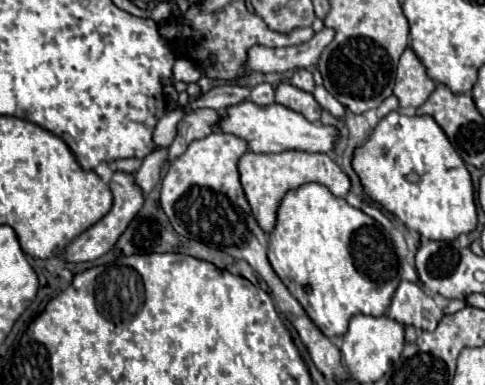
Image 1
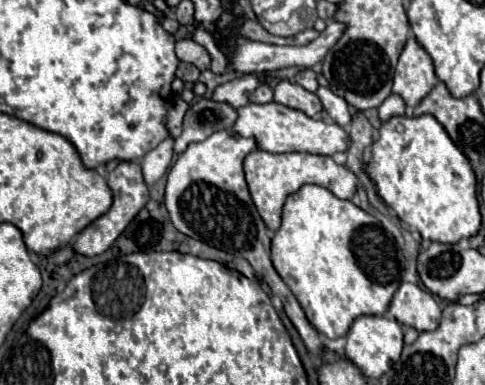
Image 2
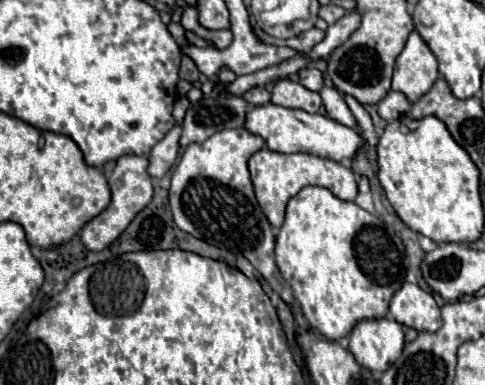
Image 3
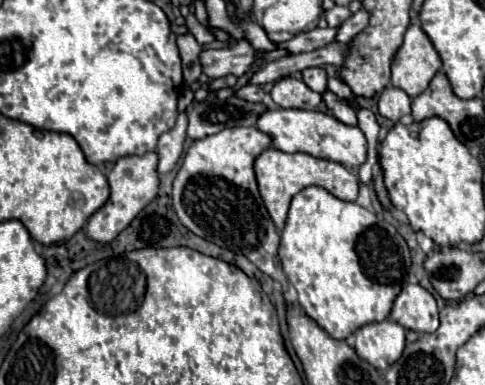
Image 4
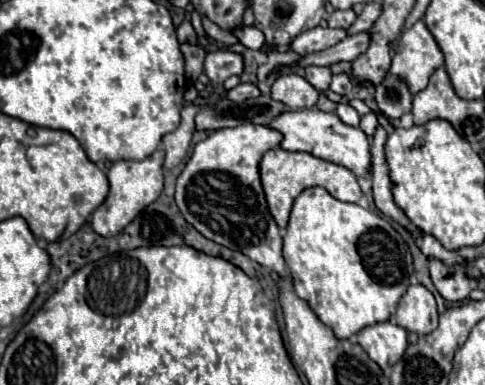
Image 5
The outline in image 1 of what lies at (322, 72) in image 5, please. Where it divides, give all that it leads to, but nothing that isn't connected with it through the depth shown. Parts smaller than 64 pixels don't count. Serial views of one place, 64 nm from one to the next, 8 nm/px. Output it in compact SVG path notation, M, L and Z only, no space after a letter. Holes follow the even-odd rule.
M296 70L292 76L292 84L302 88L304 92L314 92L314 86L316 86L310 70Z

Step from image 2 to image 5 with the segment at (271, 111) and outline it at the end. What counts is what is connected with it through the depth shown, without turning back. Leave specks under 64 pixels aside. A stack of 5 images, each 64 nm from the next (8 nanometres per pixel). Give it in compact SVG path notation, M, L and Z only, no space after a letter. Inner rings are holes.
M288 110L288 112L280 114L270 126L284 134L284 140L282 140L284 150L308 152L322 160L340 164L340 166L352 170L360 178L372 178L372 172L370 172L372 156L370 156L368 136L364 134L362 128L344 124L336 114L320 112L320 110L296 110L296 112Z

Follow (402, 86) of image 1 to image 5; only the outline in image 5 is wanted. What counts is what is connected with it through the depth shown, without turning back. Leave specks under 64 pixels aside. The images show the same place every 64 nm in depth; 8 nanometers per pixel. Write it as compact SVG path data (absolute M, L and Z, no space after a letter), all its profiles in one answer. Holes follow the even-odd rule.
M418 20L410 30L406 30L392 54L392 68L396 76L404 76L412 94L426 88L430 74L444 64L440 46L436 44L432 32L426 28L424 20Z

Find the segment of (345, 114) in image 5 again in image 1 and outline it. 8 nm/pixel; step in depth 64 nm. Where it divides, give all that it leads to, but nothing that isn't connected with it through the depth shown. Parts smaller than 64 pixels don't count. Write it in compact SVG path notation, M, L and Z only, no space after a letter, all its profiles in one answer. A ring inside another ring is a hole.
M316 86L316 90L314 90L314 98L316 98L316 102L324 108L324 110L328 110L334 118L338 118L338 120L344 120L344 114L346 114L346 108L324 88L324 86Z

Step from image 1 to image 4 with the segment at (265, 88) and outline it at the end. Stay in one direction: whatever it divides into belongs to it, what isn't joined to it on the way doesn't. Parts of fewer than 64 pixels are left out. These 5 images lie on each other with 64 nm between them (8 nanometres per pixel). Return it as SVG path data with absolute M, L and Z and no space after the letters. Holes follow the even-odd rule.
M246 84L240 90L236 90L234 96L242 98L242 100L248 100L248 102L260 102L264 98L264 90L256 84Z

